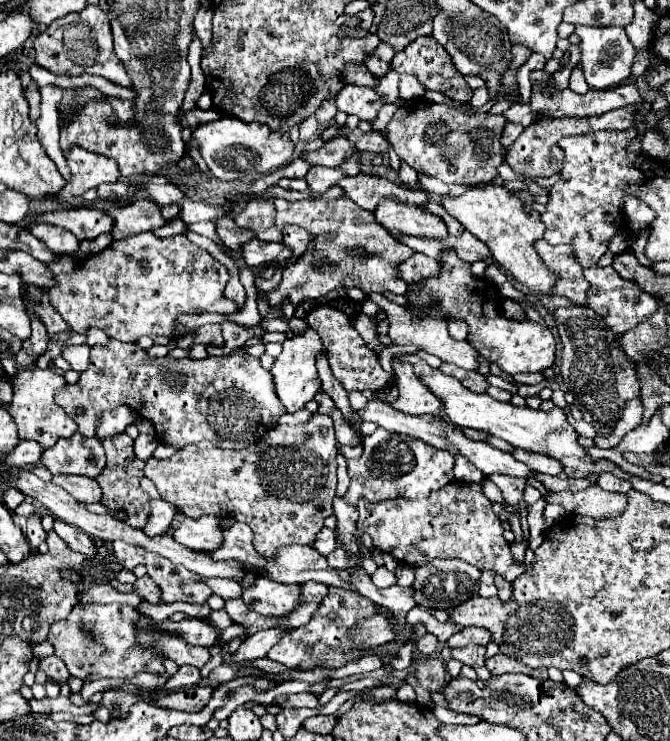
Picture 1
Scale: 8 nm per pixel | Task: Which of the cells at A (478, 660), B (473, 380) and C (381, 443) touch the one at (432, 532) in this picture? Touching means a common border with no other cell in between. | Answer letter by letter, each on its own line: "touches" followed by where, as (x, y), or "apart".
A: apart
B: apart
C: touches (403, 496)

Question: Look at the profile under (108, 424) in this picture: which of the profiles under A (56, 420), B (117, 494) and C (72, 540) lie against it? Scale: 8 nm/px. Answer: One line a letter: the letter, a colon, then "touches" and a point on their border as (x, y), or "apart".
A: apart
B: touches (113, 436)
C: apart

